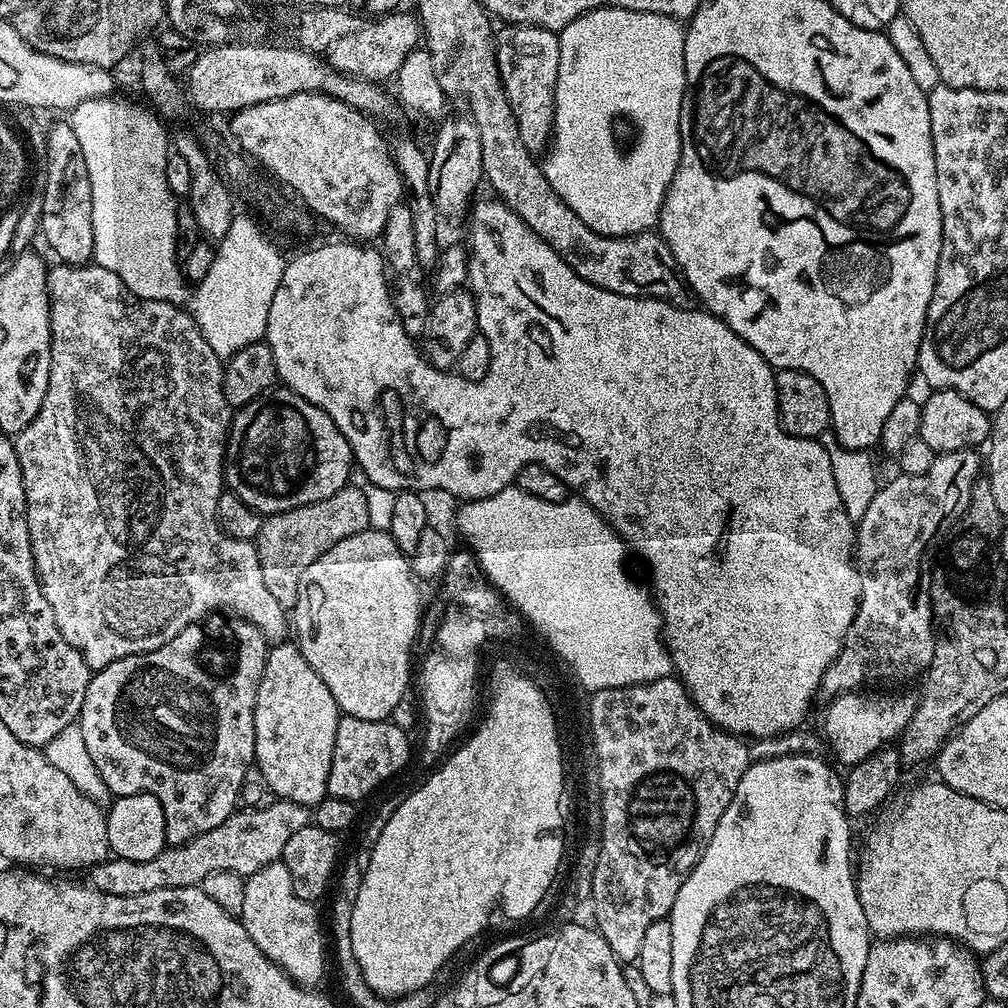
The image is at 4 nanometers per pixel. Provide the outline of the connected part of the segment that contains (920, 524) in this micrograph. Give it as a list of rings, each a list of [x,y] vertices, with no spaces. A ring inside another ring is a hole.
[[[971,448],[942,452],[936,455],[934,466],[926,474],[896,474],[889,484],[877,487],[874,502],[855,525],[854,559],[860,579],[860,605],[840,653],[822,678],[821,697],[855,692],[875,680],[912,680],[916,675],[917,679],[927,672],[934,658],[936,633],[929,597],[916,593],[920,588],[920,559],[946,521],[966,510],[976,481],[982,476],[982,460],[976,455]]]

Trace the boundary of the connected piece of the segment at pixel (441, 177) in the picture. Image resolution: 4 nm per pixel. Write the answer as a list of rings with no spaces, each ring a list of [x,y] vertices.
[[[447,116],[439,121],[440,129],[436,132],[436,141],[433,142],[428,156],[428,185],[437,213],[441,217],[449,216],[456,220],[463,212],[465,215],[470,201],[477,195],[476,187],[484,180],[482,142],[478,126],[474,126],[471,116]]]

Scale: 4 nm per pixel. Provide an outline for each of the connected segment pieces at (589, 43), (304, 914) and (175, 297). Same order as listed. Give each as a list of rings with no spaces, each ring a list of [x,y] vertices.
[[[599,8],[579,16],[558,33],[560,37],[560,61],[558,62],[558,82],[554,94],[554,122],[552,138],[542,160],[544,176],[549,186],[582,220],[590,230],[603,236],[634,236],[638,232],[652,230],[660,223],[660,211],[668,193],[670,182],[678,170],[682,138],[680,137],[680,115],[684,105],[686,70],[684,69],[684,33],[681,21],[662,14],[646,14],[638,10],[621,8]]]
[[[282,862],[271,864],[270,866],[262,866],[262,870],[258,870],[253,876],[245,879],[246,894],[242,905],[242,914],[238,917],[243,924],[246,934],[250,934],[250,938],[254,938],[254,946],[258,946],[258,950],[262,950],[262,954],[266,954],[266,958],[270,958],[274,963],[283,968],[284,973],[291,980],[305,986],[319,985],[319,980],[324,976],[324,936],[326,940],[326,932],[320,929],[320,916],[316,913],[317,905],[310,900],[298,898],[298,894],[294,894],[294,882],[290,879],[290,870],[286,870],[286,866]]]
[[[115,95],[94,98],[70,112],[70,123],[82,146],[82,158],[86,158],[86,170],[90,174],[94,218],[92,255],[95,263],[118,274],[118,278],[122,278],[122,282],[134,295],[141,296],[144,300],[166,300],[170,304],[179,305],[184,296],[186,277],[176,254],[178,200],[166,182],[170,136],[168,140],[160,125],[161,117],[155,111],[147,112],[140,104],[116,99]]]

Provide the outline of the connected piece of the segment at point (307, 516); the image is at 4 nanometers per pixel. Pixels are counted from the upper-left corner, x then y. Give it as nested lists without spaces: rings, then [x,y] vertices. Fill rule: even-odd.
[[[351,486],[338,490],[338,494],[330,494],[330,498],[322,498],[322,502],[310,502],[289,512],[263,517],[254,543],[258,550],[258,562],[262,562],[262,579],[270,594],[274,594],[285,610],[295,609],[302,574],[306,574],[306,570],[314,566],[314,562],[318,562],[330,546],[338,546],[342,538],[365,532],[369,522],[366,498],[362,490]]]

